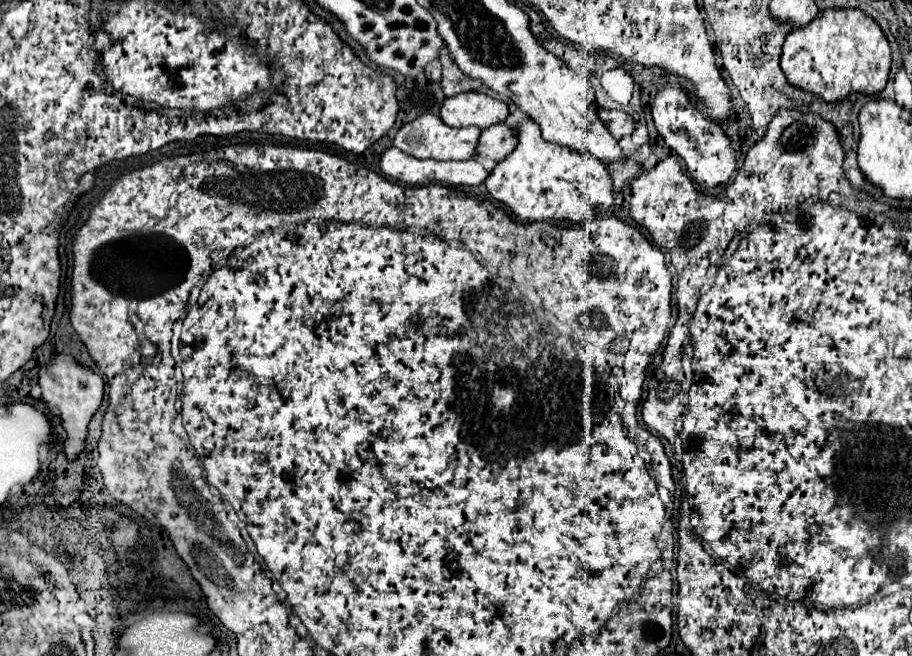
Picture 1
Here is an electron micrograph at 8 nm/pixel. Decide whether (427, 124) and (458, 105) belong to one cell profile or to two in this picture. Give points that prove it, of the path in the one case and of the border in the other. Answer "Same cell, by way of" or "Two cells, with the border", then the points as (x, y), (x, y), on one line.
Two cells, with the border (439, 115), (442, 121), (450, 127), (461, 129), (476, 126), (481, 130)

